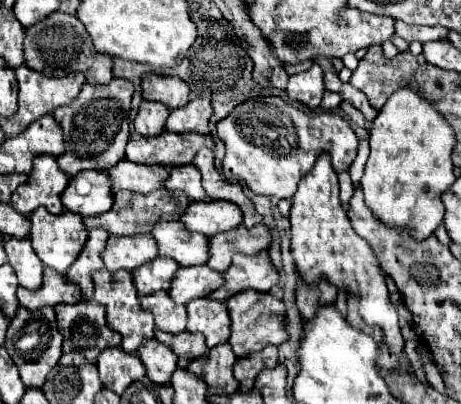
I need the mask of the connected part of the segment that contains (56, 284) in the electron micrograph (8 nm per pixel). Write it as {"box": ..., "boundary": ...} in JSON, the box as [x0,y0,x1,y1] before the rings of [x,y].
{"box":[18,267,82,307],"boundary":[[[50,267],[44,269],[44,283],[36,291],[28,291],[24,287],[18,287],[18,301],[22,307],[54,307],[56,303],[78,303],[82,299],[82,291],[76,283],[68,281],[58,271],[52,271]]]}

